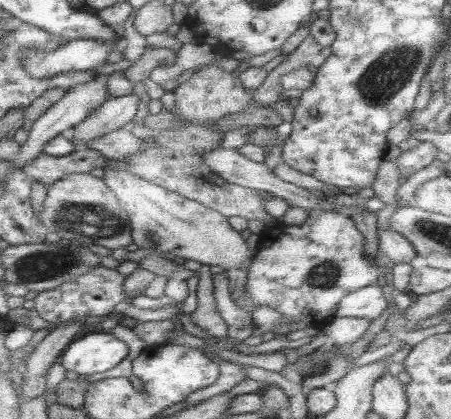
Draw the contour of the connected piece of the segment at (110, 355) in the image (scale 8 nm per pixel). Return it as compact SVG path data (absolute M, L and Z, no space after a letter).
M98 329L77 335L60 354L64 371L73 371L79 376L107 371L126 355L124 342Z

